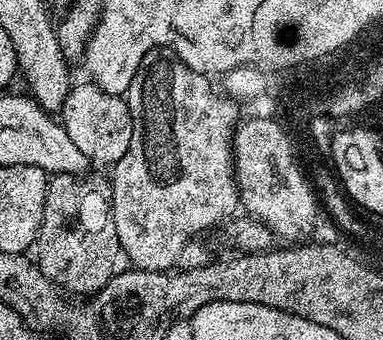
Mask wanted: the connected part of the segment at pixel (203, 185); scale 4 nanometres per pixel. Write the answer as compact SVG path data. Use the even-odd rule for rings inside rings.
M176 56L163 58L160 62L144 64L133 76L133 84L129 84L126 92L127 107L133 116L133 140L129 140L129 152L125 152L125 156L121 156L121 160L117 160L110 167L109 181L111 184L111 203L113 204L113 224L117 228L117 240L119 248L124 259L128 258L130 265L136 270L169 270L175 266L177 256L180 255L181 248L185 244L192 241L202 230L207 230L210 226L221 221L222 218L230 219L236 213L237 207L240 205L239 188L235 181L235 128L241 121L239 115L238 101L232 100L226 94L215 90L211 87L212 79L208 75L201 72L195 72L193 68L189 68Z

